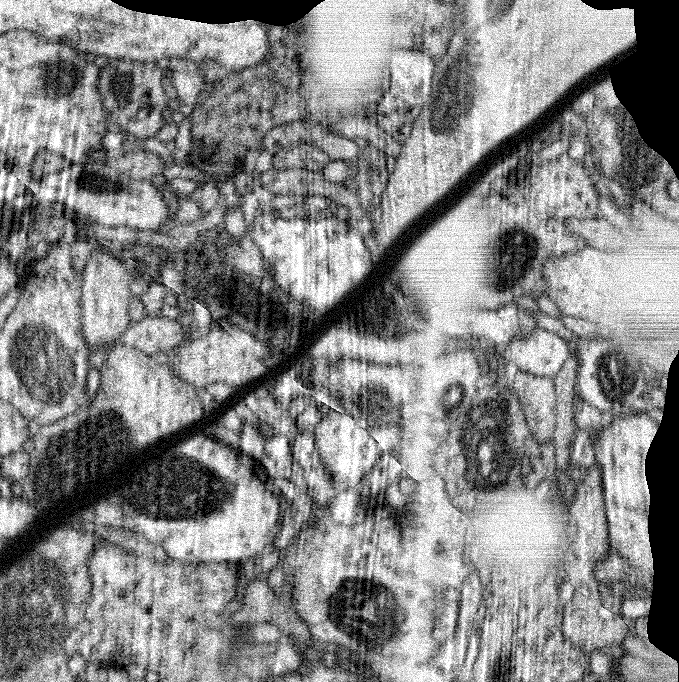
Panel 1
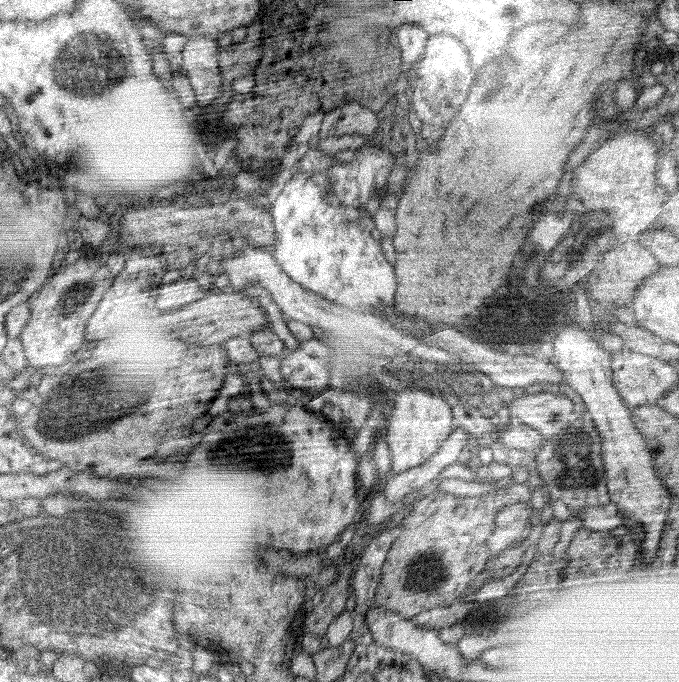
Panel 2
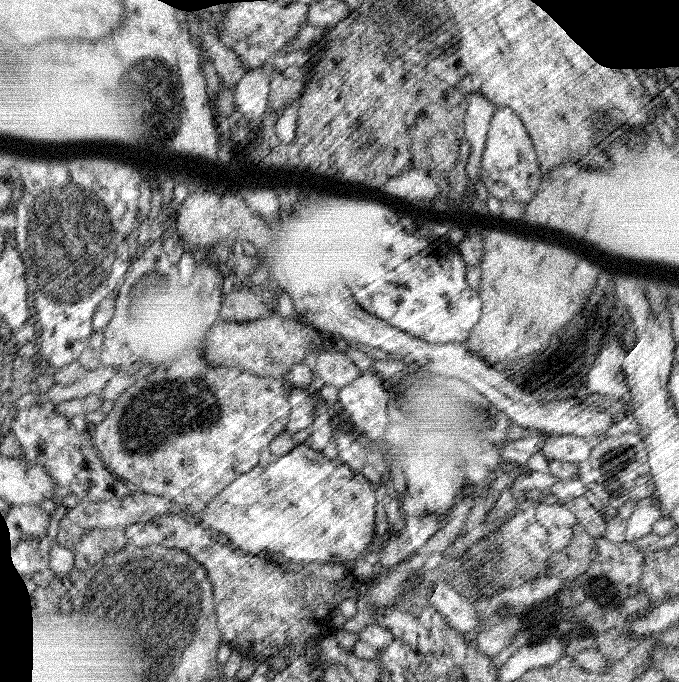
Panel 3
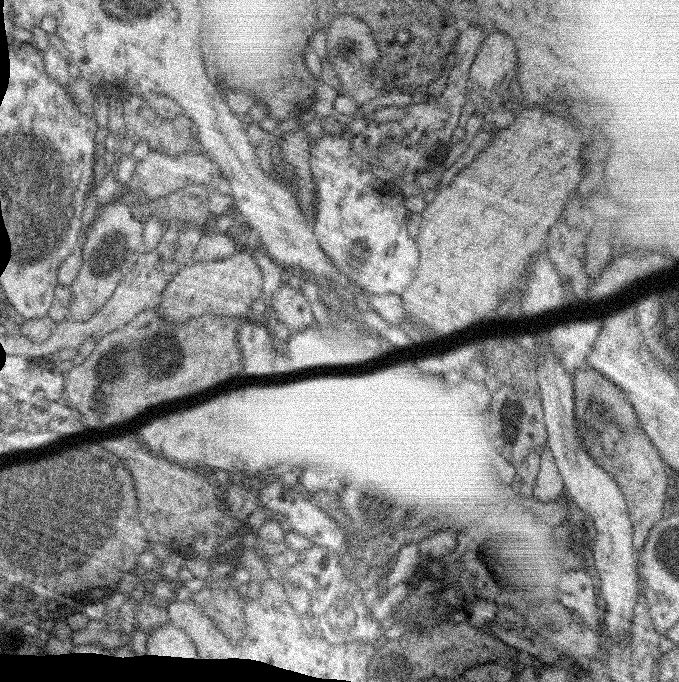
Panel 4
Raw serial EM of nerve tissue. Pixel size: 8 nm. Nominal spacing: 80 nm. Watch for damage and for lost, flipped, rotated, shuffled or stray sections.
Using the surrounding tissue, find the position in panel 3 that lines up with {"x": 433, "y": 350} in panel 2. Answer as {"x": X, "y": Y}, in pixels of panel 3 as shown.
{"x": 463, "y": 387}

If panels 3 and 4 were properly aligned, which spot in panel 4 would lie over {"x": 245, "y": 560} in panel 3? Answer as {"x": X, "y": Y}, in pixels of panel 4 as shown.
{"x": 175, "y": 464}

